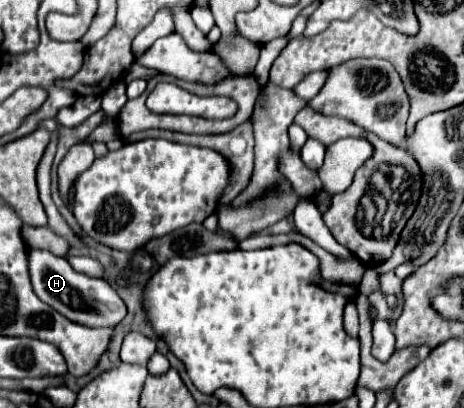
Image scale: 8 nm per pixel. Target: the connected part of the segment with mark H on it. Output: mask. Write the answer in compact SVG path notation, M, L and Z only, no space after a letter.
M29 248L29 272L35 294L49 306L53 306L67 320L77 324L85 324L89 328L115 328L125 316L125 302L117 296L117 292L101 278L91 278L71 268L67 258L55 256L49 250L33 250Z

